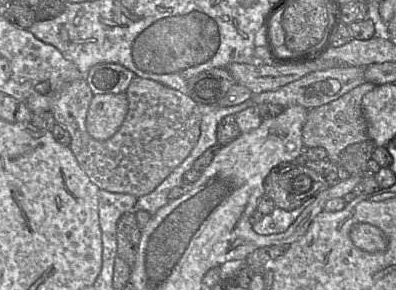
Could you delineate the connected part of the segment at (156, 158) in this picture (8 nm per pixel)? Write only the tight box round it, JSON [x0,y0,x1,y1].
[50,76,202,197]

